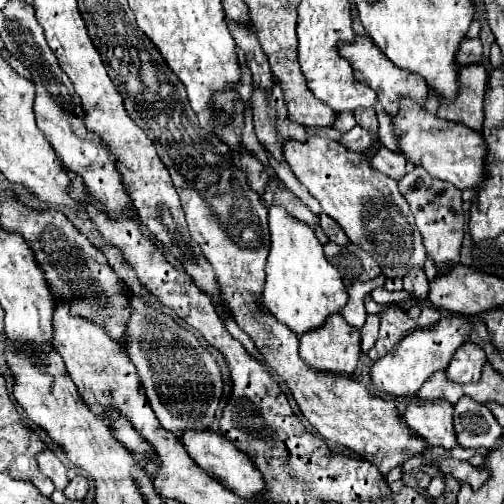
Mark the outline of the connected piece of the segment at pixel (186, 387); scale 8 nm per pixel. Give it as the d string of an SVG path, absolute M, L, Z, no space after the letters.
M131 294L133 316L127 324L127 354L135 364L147 400L165 430L181 436L187 428L209 428L223 394L223 380L213 356L169 314L149 308L139 296Z

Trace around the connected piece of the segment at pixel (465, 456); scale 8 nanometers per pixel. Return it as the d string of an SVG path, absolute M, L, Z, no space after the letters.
M455 446L453 450L449 450L449 458L457 458L457 460L469 460L471 456L475 456L475 454L481 454L481 456L485 456L489 450L467 450L467 448L461 448L461 446Z

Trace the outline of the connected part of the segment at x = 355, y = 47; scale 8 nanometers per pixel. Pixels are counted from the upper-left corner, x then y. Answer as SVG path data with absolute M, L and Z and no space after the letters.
M357 36L355 44L349 46L341 46L339 54L345 56L353 68L353 74L359 82L369 84L375 92L379 102L383 104L383 110L393 118L393 114L397 114L397 108L401 104L401 98L411 98L413 102L417 102L419 106L423 106L429 98L429 86L425 86L425 80L405 68L395 66L393 62L389 62L389 58L385 58L385 54L381 54L381 50L375 46L375 42L371 38L361 38Z

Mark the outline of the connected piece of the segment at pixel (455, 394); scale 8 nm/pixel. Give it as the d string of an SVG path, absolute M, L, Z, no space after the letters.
M439 370L437 374L433 374L433 378L429 378L429 382L425 382L425 386L421 386L417 396L423 400L443 398L451 404L457 404L457 400L463 396L463 388L455 382L449 382L449 378L445 378L445 370Z

